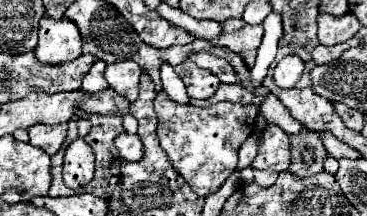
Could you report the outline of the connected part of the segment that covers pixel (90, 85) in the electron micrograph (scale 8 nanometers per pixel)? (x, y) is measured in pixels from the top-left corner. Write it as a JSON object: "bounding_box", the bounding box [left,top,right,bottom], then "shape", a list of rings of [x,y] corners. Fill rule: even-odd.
{"bounding_box":[81,60,107,92],"shape":[[[101,60],[91,66],[91,70],[87,72],[87,76],[83,78],[83,86],[81,86],[83,92],[101,92],[101,90],[107,88],[107,80],[105,80],[105,76],[103,76],[105,66],[107,66],[107,64],[103,64]]]}

